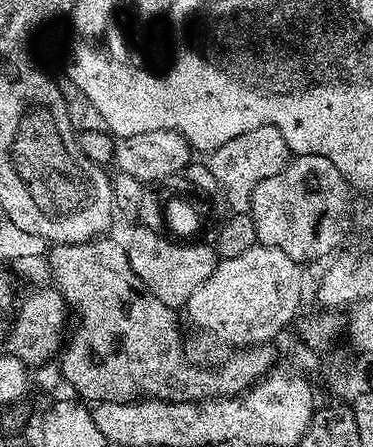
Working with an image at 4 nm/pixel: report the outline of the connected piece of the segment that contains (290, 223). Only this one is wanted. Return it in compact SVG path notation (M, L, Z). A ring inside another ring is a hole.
M300 154L282 173L268 176L268 180L256 184L248 215L254 222L257 241L284 252L294 262L305 263L305 258L309 259L314 253L318 206L326 206L330 198L338 198L338 186L344 183L338 182L342 172L337 162L325 158L323 154ZM306 186L310 186L311 194Z

